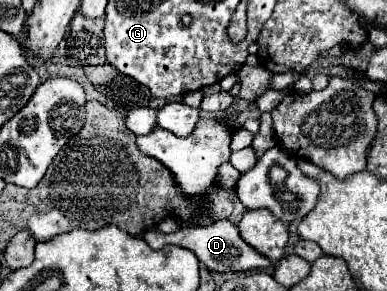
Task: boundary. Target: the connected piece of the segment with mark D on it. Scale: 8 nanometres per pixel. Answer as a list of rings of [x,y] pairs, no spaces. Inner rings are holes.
[[[214,221],[212,225],[190,225],[190,227],[180,227],[176,233],[164,235],[158,229],[150,229],[144,235],[144,241],[152,247],[152,249],[162,249],[166,245],[180,245],[190,249],[210,271],[248,271],[248,269],[266,269],[272,263],[268,259],[264,259],[260,253],[252,251],[252,247],[248,247],[238,233],[238,227],[230,221]]]

